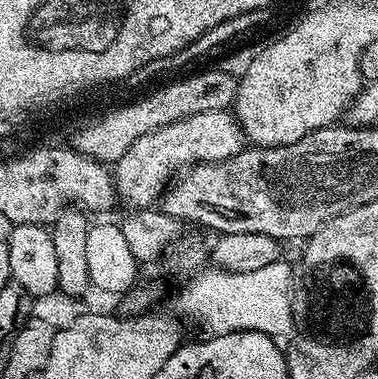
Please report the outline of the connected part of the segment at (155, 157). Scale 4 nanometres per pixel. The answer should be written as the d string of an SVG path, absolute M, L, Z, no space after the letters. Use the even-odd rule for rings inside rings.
M207 110L203 114L191 114L185 118L179 118L178 121L171 122L170 125L159 126L158 129L143 134L141 138L136 138L126 154L112 165L113 184L117 187L120 203L122 205L125 203L126 209L153 208L160 201L165 189L169 187L174 177L186 166L226 160L235 154L239 154L246 147L245 132L241 129L241 123L238 122L232 111Z

